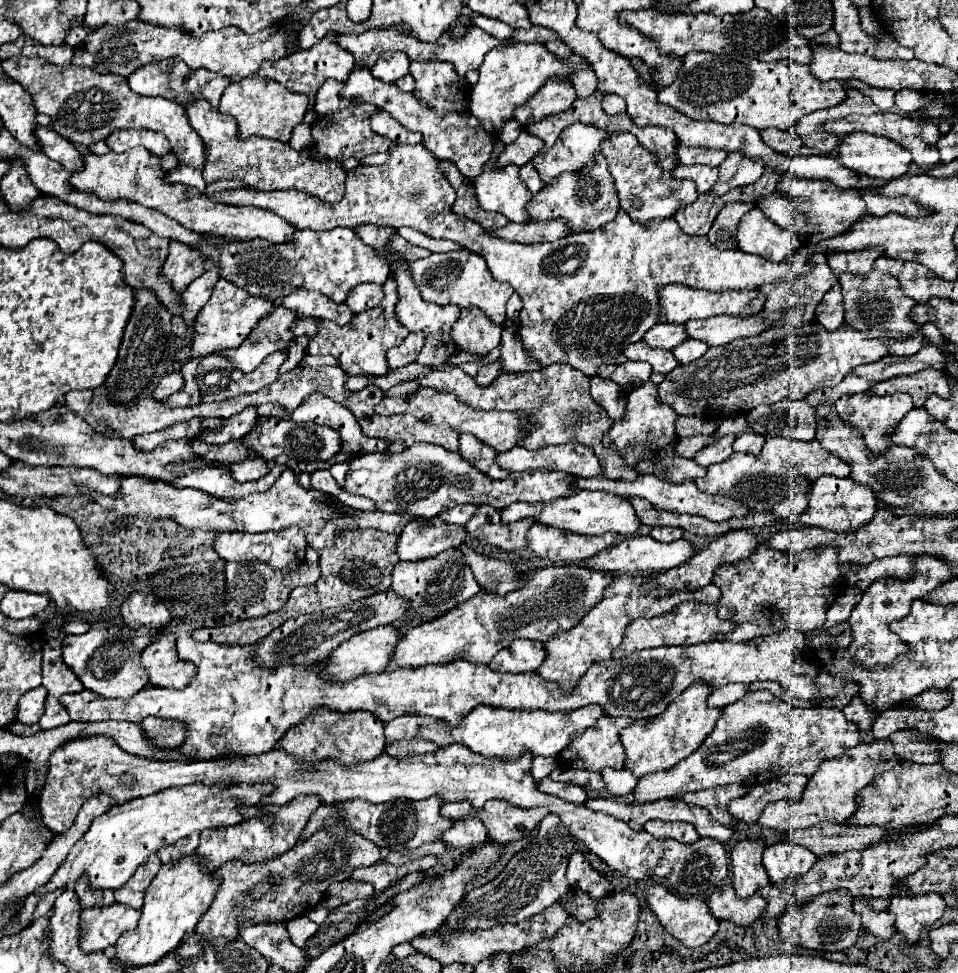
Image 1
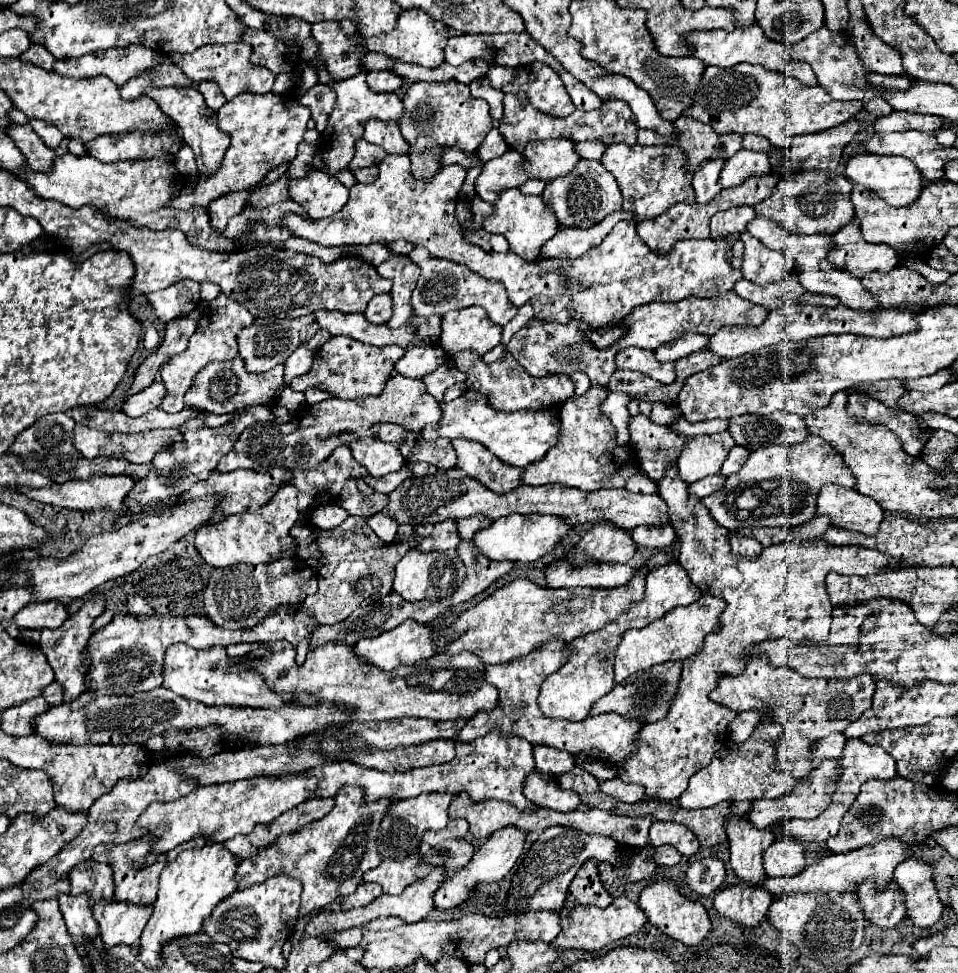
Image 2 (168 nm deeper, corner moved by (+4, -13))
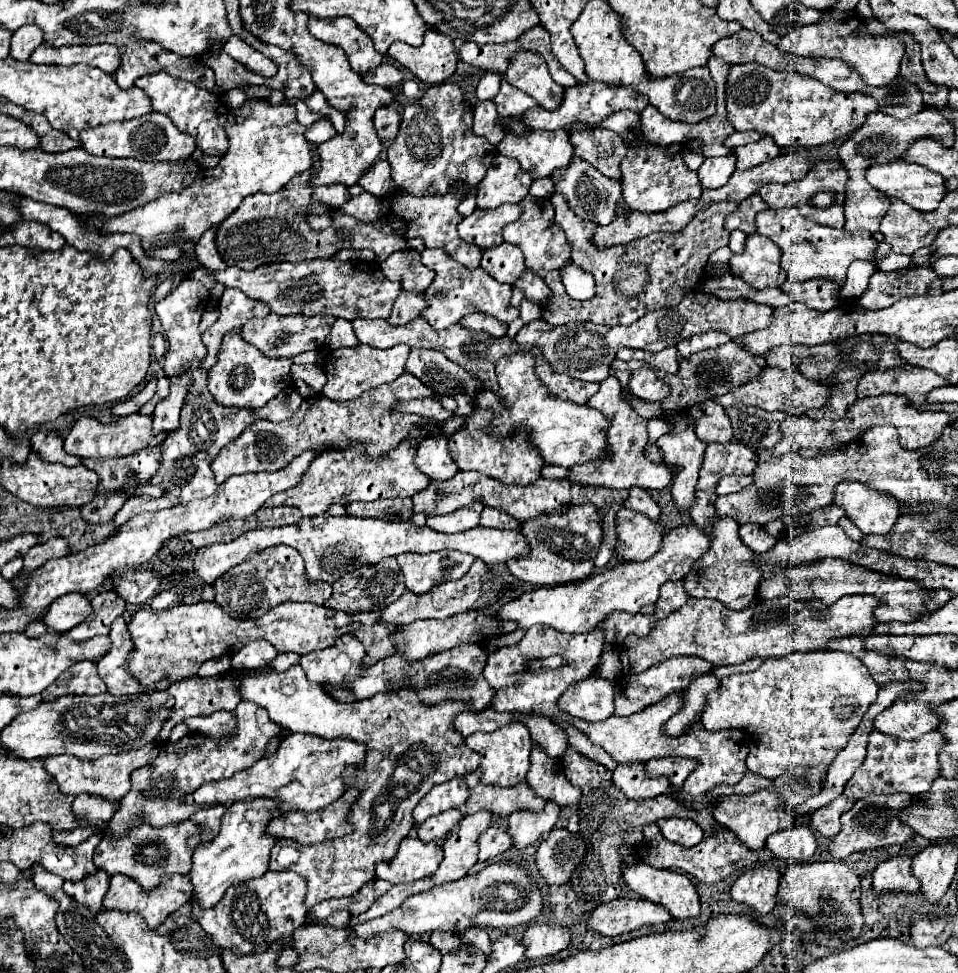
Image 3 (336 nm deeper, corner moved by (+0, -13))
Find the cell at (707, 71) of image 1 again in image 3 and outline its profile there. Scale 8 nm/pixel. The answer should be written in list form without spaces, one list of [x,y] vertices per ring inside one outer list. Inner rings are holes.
[[[759,63],[733,65],[729,69],[727,83],[725,83],[725,105],[727,105],[727,121],[737,131],[749,131],[749,129],[759,131],[767,137],[773,137],[773,141],[779,147],[817,147],[823,143],[831,143],[839,137],[851,135],[855,129],[863,125],[867,113],[879,109],[877,101],[871,95],[841,93],[807,75],[795,71],[773,71]]]

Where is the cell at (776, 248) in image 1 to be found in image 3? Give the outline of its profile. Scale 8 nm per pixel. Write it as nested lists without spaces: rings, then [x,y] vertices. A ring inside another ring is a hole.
[[[759,233],[747,237],[745,253],[733,255],[729,265],[733,275],[741,277],[755,289],[781,287],[787,279],[787,271],[781,265],[779,247],[775,247],[771,239]]]

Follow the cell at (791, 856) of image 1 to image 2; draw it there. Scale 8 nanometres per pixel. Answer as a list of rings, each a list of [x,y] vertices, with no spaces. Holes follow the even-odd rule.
[[[793,837],[777,839],[763,853],[763,867],[769,877],[793,877],[805,869],[805,847]]]

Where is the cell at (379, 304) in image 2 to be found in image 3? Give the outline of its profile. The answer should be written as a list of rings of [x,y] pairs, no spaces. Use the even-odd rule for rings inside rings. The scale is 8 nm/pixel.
[[[401,291],[399,297],[395,299],[395,305],[391,309],[391,315],[387,317],[387,323],[389,325],[405,325],[407,321],[419,317],[423,305],[425,305],[423,293],[407,293],[407,291]]]

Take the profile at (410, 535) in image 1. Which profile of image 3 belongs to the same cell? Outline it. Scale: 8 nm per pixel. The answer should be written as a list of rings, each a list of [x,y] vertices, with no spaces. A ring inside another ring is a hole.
[[[473,503],[467,505],[463,509],[453,511],[451,515],[437,515],[427,519],[427,525],[433,531],[441,531],[441,533],[459,533],[459,531],[467,531],[479,525],[479,513],[481,513],[483,505]]]

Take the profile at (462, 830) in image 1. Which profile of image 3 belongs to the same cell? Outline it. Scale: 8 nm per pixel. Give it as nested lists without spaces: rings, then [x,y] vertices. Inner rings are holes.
[[[449,809],[445,813],[429,817],[421,827],[417,827],[417,837],[421,837],[421,841],[443,843],[443,839],[455,829],[455,825],[461,819],[463,819],[463,813],[459,809]]]

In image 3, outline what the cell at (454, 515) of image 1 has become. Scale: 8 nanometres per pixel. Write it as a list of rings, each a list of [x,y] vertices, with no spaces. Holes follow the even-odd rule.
[[[485,507],[483,513],[481,513],[481,527],[495,527],[495,529],[515,529],[519,527],[521,523],[515,521],[511,515],[499,511],[499,509],[493,509],[493,507]]]

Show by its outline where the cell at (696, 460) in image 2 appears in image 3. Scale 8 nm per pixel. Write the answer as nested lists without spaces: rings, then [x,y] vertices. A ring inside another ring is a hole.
[[[703,401],[689,409],[695,417],[695,433],[703,443],[727,443],[733,439],[733,427],[723,407],[713,401]]]

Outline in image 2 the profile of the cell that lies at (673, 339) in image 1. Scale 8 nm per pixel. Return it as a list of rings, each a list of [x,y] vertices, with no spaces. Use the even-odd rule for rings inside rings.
[[[685,335],[685,337],[669,341],[667,345],[661,345],[659,349],[655,349],[655,355],[659,361],[677,361],[695,351],[705,349],[707,341],[709,341],[707,335]]]

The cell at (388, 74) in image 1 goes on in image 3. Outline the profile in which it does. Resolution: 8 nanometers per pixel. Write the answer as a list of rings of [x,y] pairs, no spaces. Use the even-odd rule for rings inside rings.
[[[379,65],[375,73],[365,73],[363,81],[369,85],[379,85],[379,87],[399,87],[403,81],[403,73],[393,67],[393,65]]]

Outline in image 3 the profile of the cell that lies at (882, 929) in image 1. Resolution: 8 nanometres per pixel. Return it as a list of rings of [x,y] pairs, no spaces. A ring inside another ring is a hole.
[[[913,855],[893,857],[885,863],[881,863],[873,871],[873,891],[877,895],[883,895],[883,893],[915,895],[915,893],[919,893],[919,881],[915,881],[915,877],[911,877],[911,871],[909,871],[911,857]]]

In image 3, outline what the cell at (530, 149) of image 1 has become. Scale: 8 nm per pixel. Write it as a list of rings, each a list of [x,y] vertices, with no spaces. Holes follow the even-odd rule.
[[[495,155],[487,175],[479,183],[477,207],[479,209],[495,209],[503,203],[519,203],[529,193],[531,177],[521,169],[515,159],[507,159],[503,155]]]

